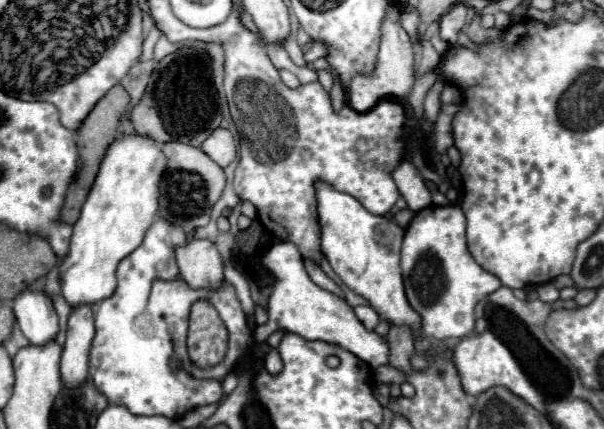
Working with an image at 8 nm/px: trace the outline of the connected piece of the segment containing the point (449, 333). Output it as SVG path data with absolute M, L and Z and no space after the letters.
M430 205L414 215L414 219L410 221L406 235L404 235L400 269L402 269L402 277L404 277L408 303L422 319L422 333L426 337L434 337L440 341L442 339L462 339L462 337L468 337L470 333L474 333L474 327L476 327L474 307L476 307L476 303L502 287L500 279L496 279L496 275L484 271L468 253L466 217L458 205L446 205L446 207Z

